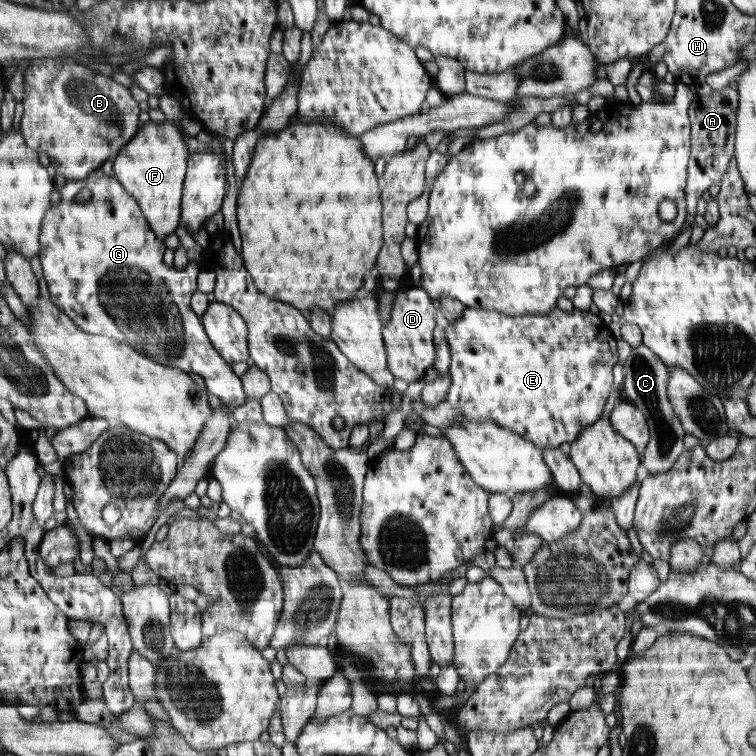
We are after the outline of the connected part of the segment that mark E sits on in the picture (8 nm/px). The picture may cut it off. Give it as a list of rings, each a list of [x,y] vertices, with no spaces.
[[[464,307],[460,318],[444,328],[450,348],[450,387],[446,399],[436,406],[424,406],[417,398],[412,411],[418,412],[425,423],[438,428],[454,426],[458,416],[470,420],[490,418],[494,424],[533,441],[538,448],[559,448],[564,442],[574,442],[578,434],[601,418],[612,390],[612,366],[616,364],[616,338],[608,324],[596,314],[574,307],[572,313],[554,307],[542,315],[512,316],[495,310]]]

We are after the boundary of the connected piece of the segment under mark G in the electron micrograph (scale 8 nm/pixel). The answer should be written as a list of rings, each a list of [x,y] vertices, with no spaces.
[[[100,168],[90,172],[90,175],[85,180],[66,180],[66,185],[59,192],[61,194],[60,203],[50,206],[49,212],[46,212],[45,220],[42,220],[41,248],[40,254],[38,254],[50,293],[50,299],[53,301],[53,304],[57,305],[59,309],[62,309],[66,315],[72,318],[75,324],[87,333],[114,337],[116,340],[137,349],[142,355],[158,361],[158,364],[172,368],[180,368],[182,372],[194,372],[194,374],[198,374],[198,376],[204,379],[208,392],[213,393],[214,396],[218,396],[221,402],[229,407],[231,411],[238,408],[238,406],[242,406],[242,404],[246,402],[247,396],[245,389],[242,388],[241,377],[238,377],[238,375],[232,371],[232,367],[225,361],[217,349],[213,348],[213,343],[209,339],[209,335],[205,332],[204,322],[202,322],[201,317],[193,311],[192,298],[194,291],[197,290],[196,277],[200,272],[200,268],[196,265],[196,262],[189,260],[184,270],[178,270],[170,264],[164,264],[164,260],[162,260],[162,256],[165,256],[164,250],[166,250],[164,242],[160,242],[160,240],[154,236],[152,228],[150,228],[148,222],[146,222],[145,213],[140,212],[140,205],[137,203],[137,200],[128,192],[125,192],[120,182],[115,178],[113,171],[108,175]]]

